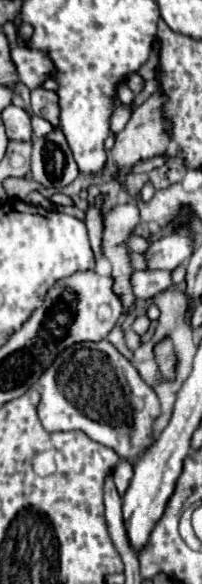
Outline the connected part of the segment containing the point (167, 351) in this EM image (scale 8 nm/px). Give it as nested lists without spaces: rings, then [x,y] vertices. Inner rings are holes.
[[[164,337],[160,343],[156,343],[154,355],[156,355],[156,365],[158,365],[158,371],[160,371],[160,377],[174,381],[178,359],[176,359],[176,349],[174,349],[172,339]]]

